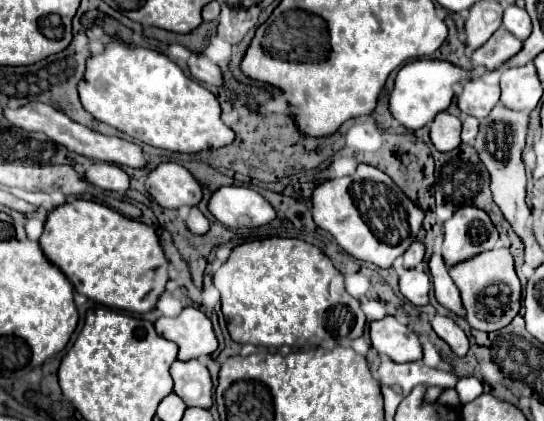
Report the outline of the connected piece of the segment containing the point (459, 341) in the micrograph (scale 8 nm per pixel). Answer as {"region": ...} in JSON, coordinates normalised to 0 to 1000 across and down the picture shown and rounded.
{"region":[[[801,748],[801,753],[794,758],[794,781],[801,786],[801,796],[805,796],[809,805],[816,805],[816,810],[827,819],[827,829],[831,829],[838,843],[846,843],[846,848],[857,843],[857,834],[860,834],[860,800],[853,796],[853,786],[849,786],[827,753]]]}

